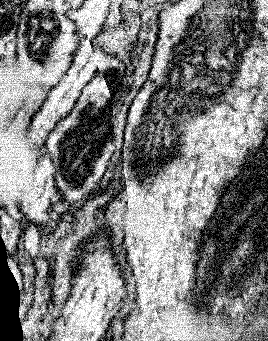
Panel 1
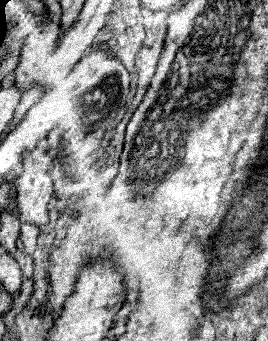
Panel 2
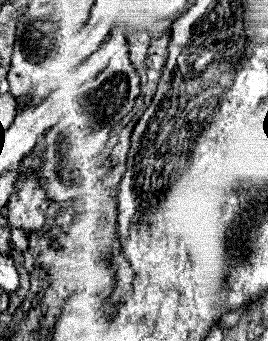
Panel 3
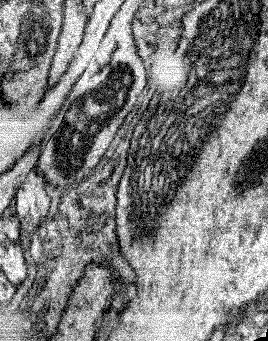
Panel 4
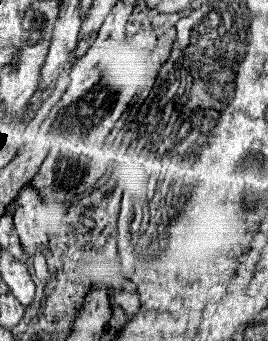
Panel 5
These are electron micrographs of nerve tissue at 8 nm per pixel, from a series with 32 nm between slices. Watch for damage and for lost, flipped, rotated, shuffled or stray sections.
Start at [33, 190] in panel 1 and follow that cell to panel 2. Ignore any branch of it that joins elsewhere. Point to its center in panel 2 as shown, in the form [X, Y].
[34, 188]

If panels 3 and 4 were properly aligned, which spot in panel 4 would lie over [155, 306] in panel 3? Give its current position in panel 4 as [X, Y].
[158, 305]

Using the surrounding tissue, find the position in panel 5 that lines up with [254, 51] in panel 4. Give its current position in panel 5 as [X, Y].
[243, 62]

